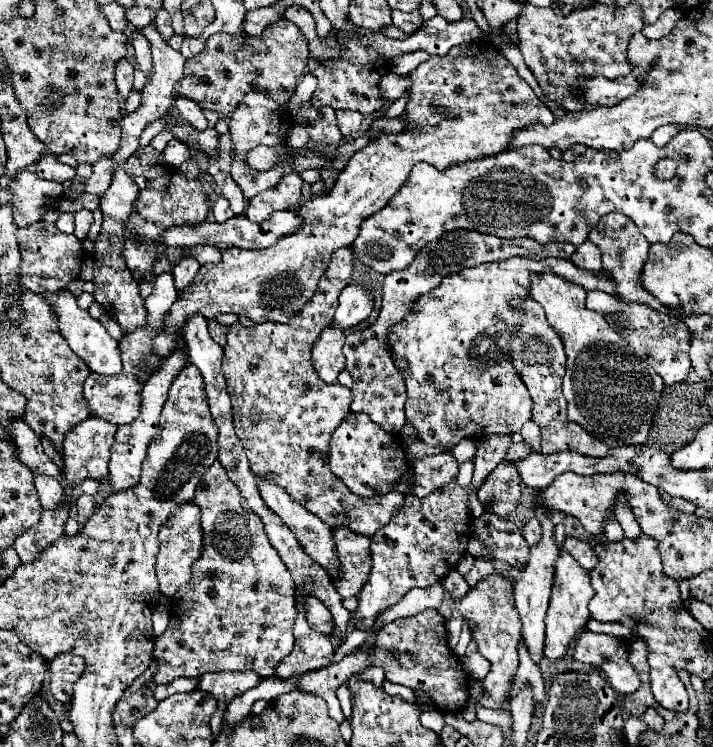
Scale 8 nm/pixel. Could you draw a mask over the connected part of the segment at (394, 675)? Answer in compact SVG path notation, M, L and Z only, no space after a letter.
M426 609L414 617L396 619L382 627L376 633L376 643L372 649L356 649L346 655L340 663L328 665L318 671L308 671L300 677L298 689L324 697L330 709L330 717L338 723L344 723L344 713L340 709L340 701L336 697L336 689L352 677L352 673L364 673L370 667L380 667L386 673L386 679L392 683L400 683L412 689L424 691L432 705L442 713L454 713L464 709L468 701L468 675L460 665L460 659L450 651L446 643L446 627L444 617L438 609Z

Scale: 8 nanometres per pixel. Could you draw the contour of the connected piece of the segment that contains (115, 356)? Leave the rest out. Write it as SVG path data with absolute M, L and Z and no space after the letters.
M66 289L66 291L60 291L56 295L52 293L46 293L44 295L46 301L50 305L54 305L56 313L58 313L58 323L60 323L60 331L64 335L64 339L68 341L70 349L80 355L86 365L90 367L90 371L94 373L100 373L100 375L116 375L120 373L122 369L122 361L120 361L120 347L118 347L118 341L110 337L110 333L104 329L104 325L96 319L90 317L88 311L80 309L78 303L76 303L76 297Z

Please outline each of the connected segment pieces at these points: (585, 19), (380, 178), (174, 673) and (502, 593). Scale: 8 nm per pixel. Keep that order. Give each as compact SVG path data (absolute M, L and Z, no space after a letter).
M594 3L590 9L568 13L568 17L560 17L552 13L552 9L526 5L518 17L518 49L546 99L558 103L566 111L580 111L586 109L588 103L572 85L588 81L588 77L620 77L630 73L630 63L626 59L628 39L642 31L642 27L644 19L640 17L640 5L632 3L624 9Z
M474 41L452 47L452 51L448 51L444 57L432 55L428 61L418 65L408 77L412 85L406 89L410 99L402 115L404 121L408 121L404 131L378 133L374 139L370 139L370 143L364 149L356 151L350 157L344 171L338 175L336 185L326 195L318 195L302 202L298 213L304 219L304 227L300 231L286 235L276 245L260 251L226 247L222 249L220 263L202 265L192 285L188 285L188 289L184 289L184 293L178 295L172 309L164 315L164 327L158 329L152 339L152 355L164 359L164 355L172 353L184 329L184 323L188 321L188 317L194 317L196 313L204 315L206 319L214 319L220 313L236 313L256 323L286 323L296 313L300 313L302 305L306 305L314 297L318 281L324 275L324 269L328 269L332 253L340 247L352 245L352 241L358 235L360 223L378 209L382 209L392 199L392 195L396 195L396 191L408 179L416 163L426 161L436 169L448 169L450 165L474 161L476 157L490 157L492 153L504 151L514 129L526 127L530 123L550 125L554 121L554 113L536 97L532 87L518 75L516 67L502 55L500 49L486 41Z
M214 461L200 477L192 503L202 515L204 547L192 565L192 579L174 595L168 629L154 641L154 657L160 661L154 681L170 683L178 677L200 677L208 671L254 671L260 673L260 677L272 677L274 667L292 651L294 645L294 581L288 577L288 569L284 569L276 549L272 549L264 533L264 525L260 525L260 517L244 505L244 497L240 497L236 485L228 481L228 475L218 461Z
M488 575L480 579L458 603L458 611L472 625L472 639L478 643L478 653L492 663L492 669L484 679L484 691L488 693L488 697L480 701L488 709L500 709L510 691L512 675L518 669L516 645L522 639L522 629L520 615L516 613L516 605L512 601L512 589L512 579L504 575Z

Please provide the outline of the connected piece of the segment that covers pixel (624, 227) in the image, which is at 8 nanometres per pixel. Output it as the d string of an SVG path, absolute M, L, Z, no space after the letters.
M610 213L604 217L604 227L598 227L598 247L604 255L604 269L612 273L614 281L618 283L618 297L624 301L644 301L646 305L650 305L652 309L660 311L660 313L670 313L676 315L672 309L664 307L660 301L656 301L656 297L652 297L650 293L646 293L640 287L640 271L644 261L648 259L648 247L650 243L644 239L644 235L636 229L634 221L630 221L626 215L622 213Z

